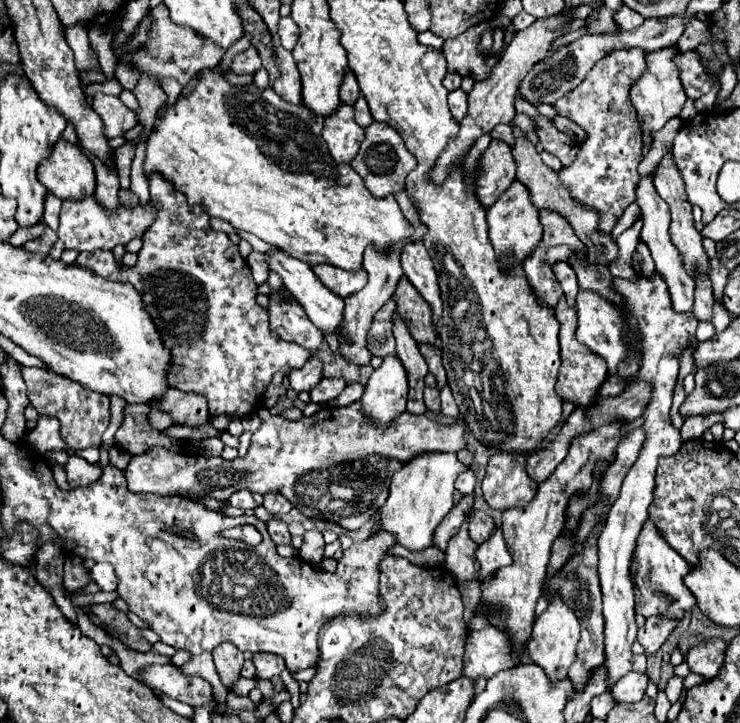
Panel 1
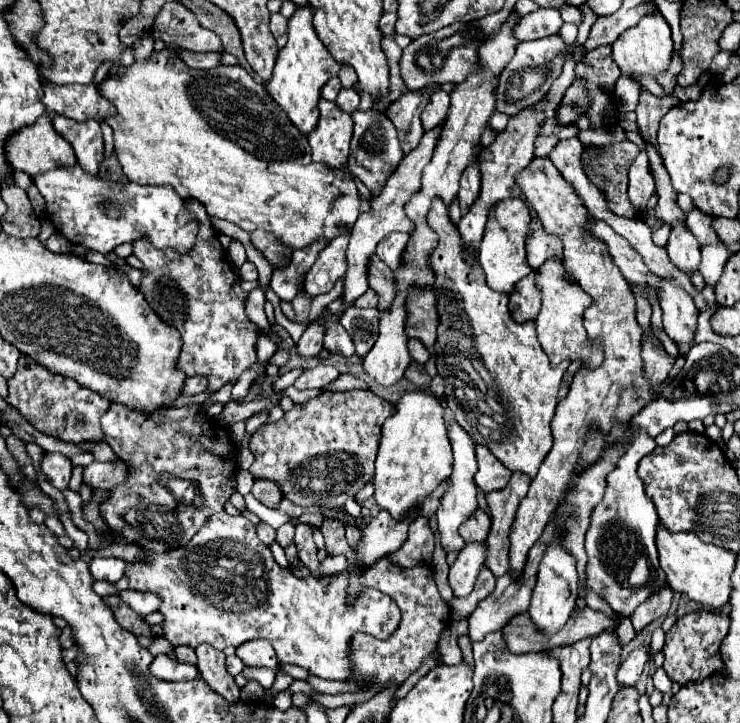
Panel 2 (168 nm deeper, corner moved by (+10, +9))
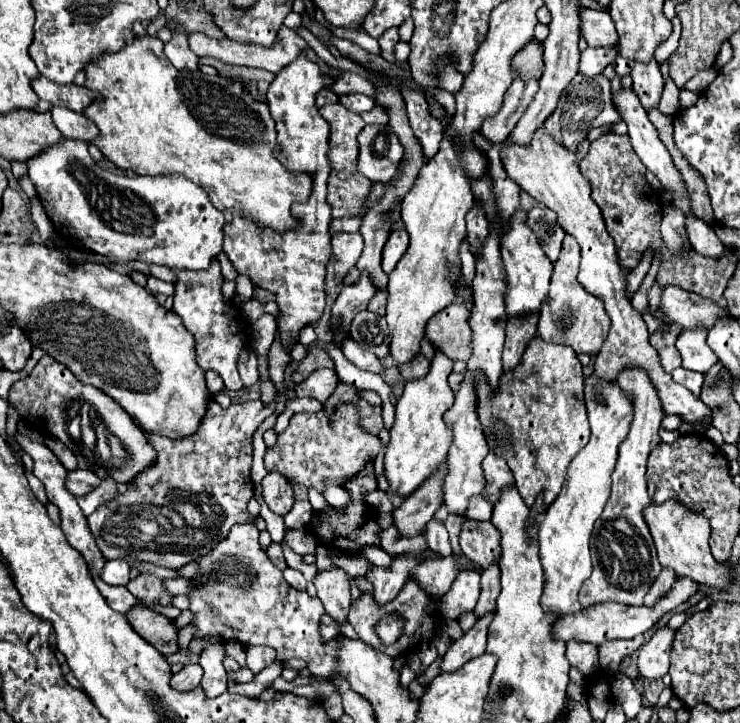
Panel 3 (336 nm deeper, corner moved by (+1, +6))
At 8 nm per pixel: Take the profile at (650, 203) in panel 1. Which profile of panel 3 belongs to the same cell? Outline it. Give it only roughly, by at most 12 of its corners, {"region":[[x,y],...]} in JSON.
{"region":[[682,330],[676,348],[682,368],[708,372],[716,354],[706,330]]}

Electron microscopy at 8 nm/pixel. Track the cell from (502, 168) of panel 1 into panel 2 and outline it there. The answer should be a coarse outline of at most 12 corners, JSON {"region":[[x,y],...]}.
{"region":[[471,163],[461,175],[461,215],[481,189],[481,169]]}

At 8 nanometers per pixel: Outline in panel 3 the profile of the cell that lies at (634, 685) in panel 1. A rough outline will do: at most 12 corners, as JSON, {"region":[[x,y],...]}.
{"region":[[662,626],[638,650],[638,672],[662,678],[676,630]]}

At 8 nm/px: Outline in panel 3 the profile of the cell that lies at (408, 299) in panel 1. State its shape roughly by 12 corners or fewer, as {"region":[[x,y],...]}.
{"region":[[456,298],[426,326],[450,360],[470,360],[466,304]]}

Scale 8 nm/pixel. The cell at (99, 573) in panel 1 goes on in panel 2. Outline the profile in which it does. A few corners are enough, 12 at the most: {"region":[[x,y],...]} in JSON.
{"region":[[93,557],[89,571],[95,581],[115,583],[123,577],[123,559]]}

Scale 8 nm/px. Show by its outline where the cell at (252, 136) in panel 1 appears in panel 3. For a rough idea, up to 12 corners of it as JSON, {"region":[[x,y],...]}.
{"region":[[136,36],[86,66],[108,160],[296,224],[268,104]]}

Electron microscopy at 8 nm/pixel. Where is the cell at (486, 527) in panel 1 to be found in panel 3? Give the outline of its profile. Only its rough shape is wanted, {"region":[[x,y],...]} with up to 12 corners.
{"region":[[464,520],[460,548],[486,570],[500,558],[490,522]]}

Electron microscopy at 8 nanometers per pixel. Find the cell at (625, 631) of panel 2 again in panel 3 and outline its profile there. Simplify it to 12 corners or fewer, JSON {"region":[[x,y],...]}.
{"region":[[644,636],[602,642],[598,646],[602,670],[618,674],[620,660],[632,656]]}

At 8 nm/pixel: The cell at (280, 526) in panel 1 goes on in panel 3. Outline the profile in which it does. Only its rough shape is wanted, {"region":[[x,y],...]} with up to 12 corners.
{"region":[[270,544],[268,558],[278,570],[286,570],[280,544]]}

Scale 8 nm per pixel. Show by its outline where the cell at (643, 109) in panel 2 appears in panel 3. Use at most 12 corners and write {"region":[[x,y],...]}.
{"region":[[636,62],[632,88],[644,108],[662,96],[658,62]]}

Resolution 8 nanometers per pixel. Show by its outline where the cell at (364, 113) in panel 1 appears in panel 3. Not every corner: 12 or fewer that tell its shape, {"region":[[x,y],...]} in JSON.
{"region":[[344,94],[340,104],[352,112],[370,110],[374,100],[366,94]]}

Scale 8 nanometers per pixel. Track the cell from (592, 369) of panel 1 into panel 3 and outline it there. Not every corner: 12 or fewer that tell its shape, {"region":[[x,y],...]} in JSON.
{"region":[[566,234],[538,318],[538,336],[598,354],[610,330],[600,298],[576,280]]}

